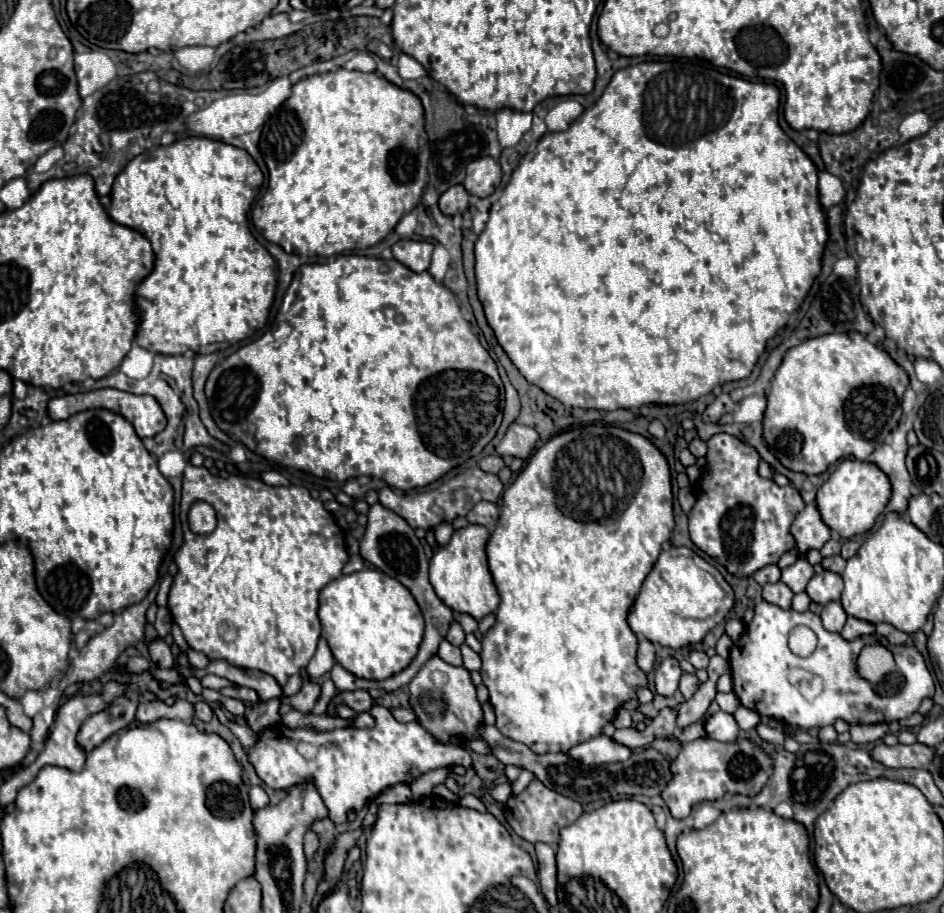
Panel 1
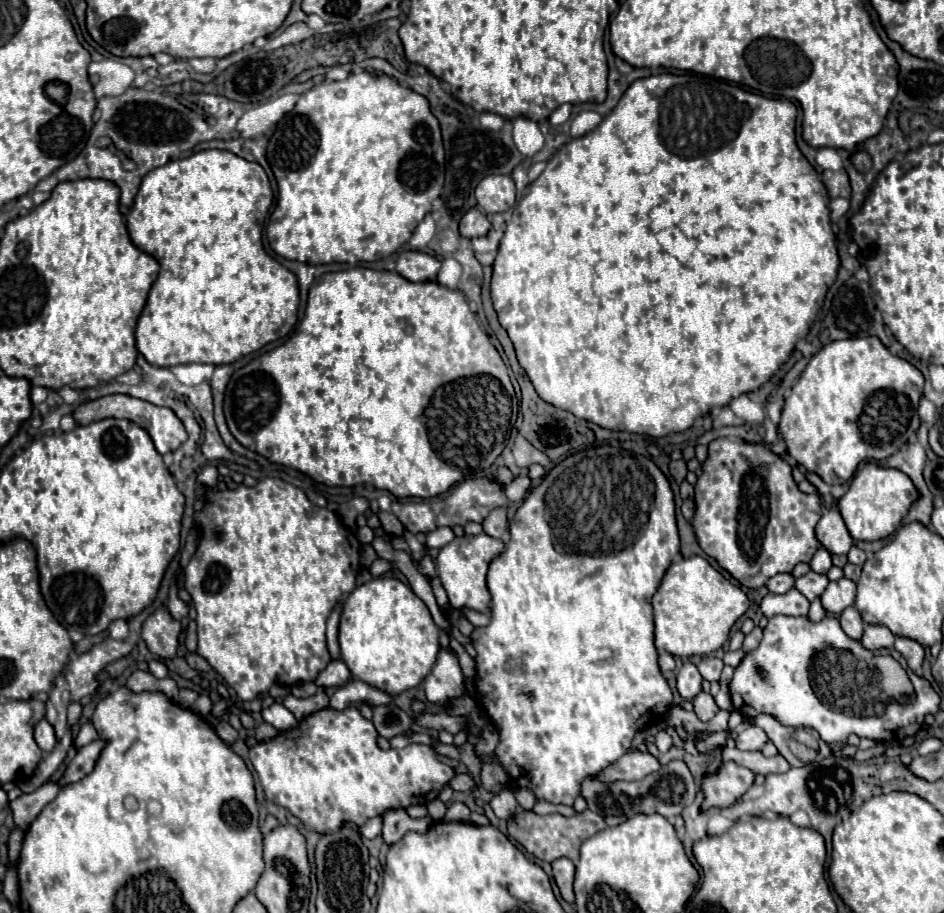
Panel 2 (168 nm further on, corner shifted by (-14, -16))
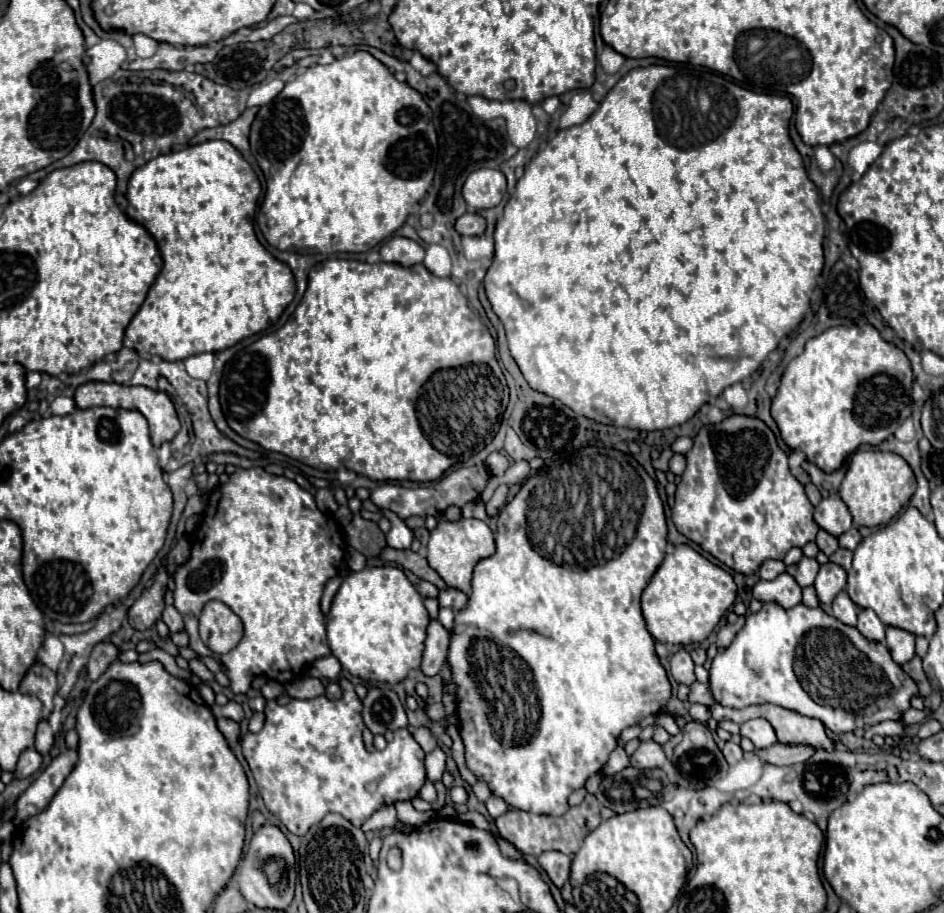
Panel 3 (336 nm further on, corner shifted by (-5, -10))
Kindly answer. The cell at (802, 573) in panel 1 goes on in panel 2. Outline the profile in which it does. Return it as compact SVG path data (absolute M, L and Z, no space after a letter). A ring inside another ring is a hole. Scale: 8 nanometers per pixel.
M810 570L808 574L804 574L802 578L796 580L796 590L802 592L808 600L814 600L814 598L818 598L826 590L828 582L830 580L824 574L816 574L816 572Z

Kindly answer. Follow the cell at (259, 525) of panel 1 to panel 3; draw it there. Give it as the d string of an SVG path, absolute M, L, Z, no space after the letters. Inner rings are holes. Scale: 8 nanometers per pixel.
M263 468L233 472L227 484L211 492L209 516L211 518L205 518L203 524L203 536L193 538L191 558L175 572L173 606L183 616L185 630L189 634L189 648L201 656L213 656L217 662L225 664L233 692L245 694L255 676L267 676L287 684L299 676L305 666L311 666L315 660L331 654L325 636L325 614L321 612L319 604L327 580L337 574L345 554L341 528L333 518L325 516L323 534L323 512L317 508L313 496L297 482L267 474ZM209 600L229 604L229 608L243 620L245 636L227 654L211 654L211 650L205 648L199 638L199 614Z

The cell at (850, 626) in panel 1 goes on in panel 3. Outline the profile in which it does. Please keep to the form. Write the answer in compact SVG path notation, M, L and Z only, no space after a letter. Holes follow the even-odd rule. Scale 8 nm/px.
M861 608L859 610L859 622L857 622L857 630L869 638L869 640L877 640L883 642L885 640L885 630L887 626L877 618L877 614L869 608Z

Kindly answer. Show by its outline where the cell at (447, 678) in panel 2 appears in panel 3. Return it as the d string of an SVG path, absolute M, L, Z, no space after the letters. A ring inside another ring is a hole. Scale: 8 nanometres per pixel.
M431 620L427 626L425 650L423 650L423 662L421 662L421 670L427 676L435 676L441 670L441 666L445 664L449 640L451 640L449 630L445 630L439 620Z

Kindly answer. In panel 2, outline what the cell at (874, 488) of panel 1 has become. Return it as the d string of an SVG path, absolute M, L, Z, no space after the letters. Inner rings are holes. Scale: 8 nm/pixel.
M868 462L858 468L848 492L838 500L838 510L854 540L874 542L884 540L898 530L902 518L908 514L908 508L916 498L918 490L904 472L894 468L880 468Z

